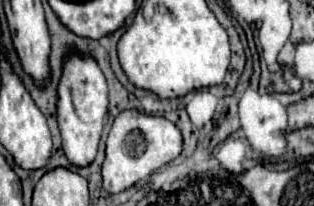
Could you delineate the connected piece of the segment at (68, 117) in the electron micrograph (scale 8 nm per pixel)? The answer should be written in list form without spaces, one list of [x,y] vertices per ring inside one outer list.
[[[71,56],[63,66],[63,76],[59,82],[59,102],[57,118],[63,138],[63,152],[73,166],[85,168],[95,160],[97,146],[103,132],[103,120],[107,116],[107,82],[93,58]]]

